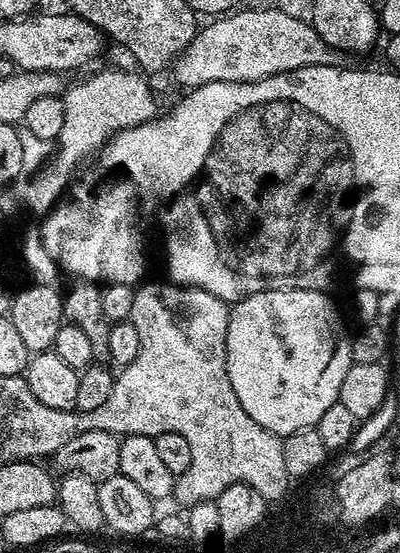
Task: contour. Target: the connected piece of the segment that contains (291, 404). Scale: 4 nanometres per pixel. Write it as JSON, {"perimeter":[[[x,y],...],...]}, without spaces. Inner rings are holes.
{"perimeter":[[[271,289],[243,297],[241,301],[237,301],[231,306],[228,314],[226,371],[230,375],[230,387],[234,387],[234,395],[238,395],[238,403],[242,403],[242,411],[246,411],[246,415],[250,415],[250,419],[254,419],[254,423],[258,423],[258,427],[275,433],[281,439],[289,437],[294,431],[319,426],[322,415],[333,412],[334,406],[339,402],[342,379],[345,378],[346,371],[349,371],[353,365],[352,343],[349,334],[344,334],[344,325],[340,322],[340,317],[336,314],[330,298],[328,293],[319,293],[309,289]]]}

